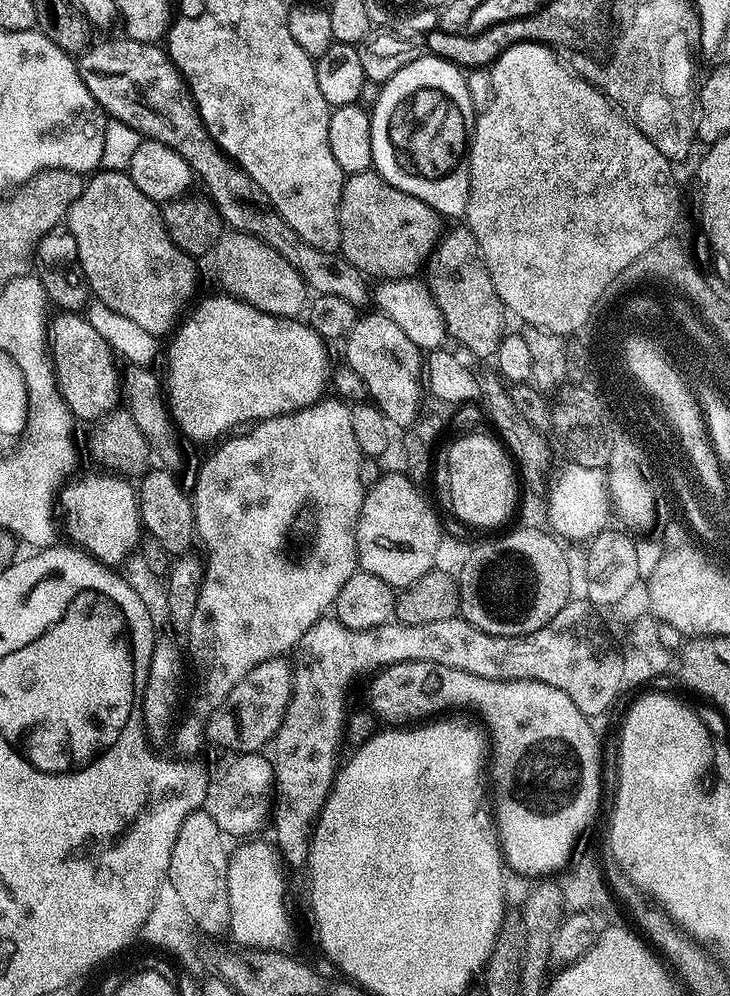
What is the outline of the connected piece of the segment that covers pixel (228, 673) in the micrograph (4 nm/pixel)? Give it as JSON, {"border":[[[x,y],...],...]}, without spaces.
{"border":[[[322,398],[317,404],[311,404],[297,412],[285,416],[275,416],[259,421],[249,427],[245,436],[233,435],[233,440],[225,439],[220,449],[205,462],[196,476],[196,496],[191,497],[192,514],[196,517],[195,535],[204,543],[204,581],[198,594],[198,606],[194,606],[194,618],[190,618],[186,629],[188,642],[186,649],[196,653],[197,664],[208,674],[225,672],[225,677],[241,676],[241,672],[251,668],[258,660],[275,660],[281,654],[288,654],[295,649],[299,640],[310,631],[333,607],[338,598],[338,590],[346,583],[346,578],[358,570],[356,559],[356,519],[360,516],[361,502],[364,500],[366,487],[358,480],[359,462],[362,453],[358,441],[354,438],[354,429],[350,426],[350,407],[343,399],[328,400]]]}

